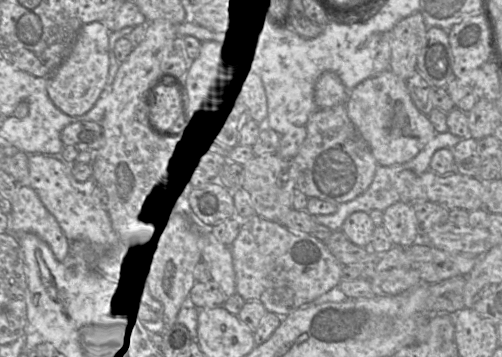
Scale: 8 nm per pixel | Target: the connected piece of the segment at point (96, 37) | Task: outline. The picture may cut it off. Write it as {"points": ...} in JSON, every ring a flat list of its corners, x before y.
{"points":[[102,22,83,24,74,45,59,68,47,78,47,93,54,105,69,116,81,116,95,105,107,84,110,65,110,31]]}

